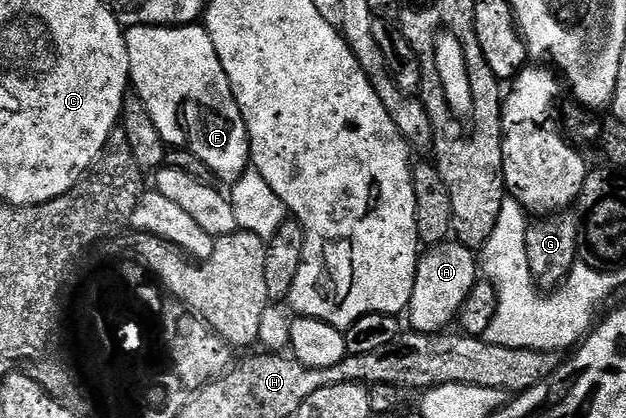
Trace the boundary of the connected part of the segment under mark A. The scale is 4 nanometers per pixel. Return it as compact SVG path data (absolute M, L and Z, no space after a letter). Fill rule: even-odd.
M443 242L431 245L421 255L416 267L416 281L414 282L414 294L410 298L406 309L406 320L410 323L411 331L414 332L442 332L449 327L448 323L455 321L462 310L462 302L470 294L470 290L478 279L478 256L473 249L467 248L459 242Z

